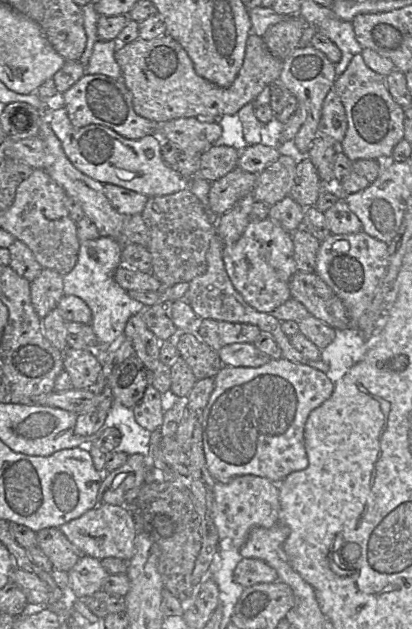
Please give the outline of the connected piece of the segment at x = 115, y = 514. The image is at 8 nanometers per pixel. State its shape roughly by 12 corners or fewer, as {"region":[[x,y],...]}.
{"region":[[98,503],[59,530],[82,555],[129,560],[126,507]]}

